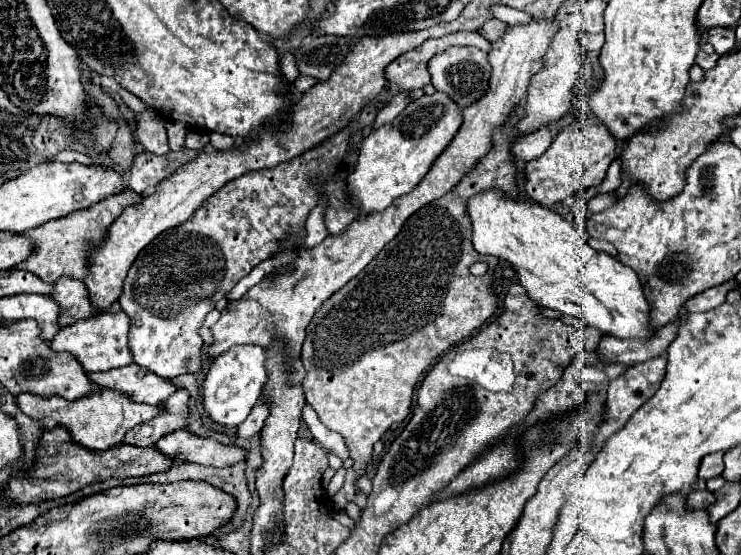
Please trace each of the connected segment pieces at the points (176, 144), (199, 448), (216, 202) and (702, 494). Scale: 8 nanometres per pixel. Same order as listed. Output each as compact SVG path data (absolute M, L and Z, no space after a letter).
M169 122L167 124L167 138L169 138L169 148L171 150L181 150L183 142L187 136L187 126L185 122Z
M175 430L155 444L165 456L181 462L193 462L213 468L225 468L245 458L245 450L237 446L221 446L211 438L197 438L185 430Z
M455 32L443 38L425 40L415 50L401 54L385 68L387 92L377 104L367 104L359 112L359 120L349 122L349 126L289 162L245 172L243 176L227 182L209 196L185 224L159 234L147 248L143 248L129 268L123 296L119 298L121 310L131 320L129 350L135 364L161 378L199 372L203 350L199 328L203 326L207 312L211 312L215 304L225 298L225 294L259 262L275 256L281 240L287 240L291 234L305 236L305 220L317 206L317 192L321 190L319 184L327 182L327 178L337 170L349 148L351 136L373 124L381 102L397 96L399 92L411 92L429 84L429 58L449 46L475 46L489 52L491 42L479 32Z
M693 490L693 494L689 494L689 508L703 508L711 498L709 494L709 490Z

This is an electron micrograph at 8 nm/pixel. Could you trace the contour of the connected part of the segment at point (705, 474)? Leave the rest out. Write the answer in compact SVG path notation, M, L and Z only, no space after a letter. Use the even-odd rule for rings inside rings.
M713 452L713 454L709 454L701 460L699 478L709 480L709 478L715 478L715 476L721 476L723 468L725 468L723 466L723 452Z

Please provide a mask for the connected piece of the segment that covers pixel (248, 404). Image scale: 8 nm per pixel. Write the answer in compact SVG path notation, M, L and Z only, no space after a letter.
M237 346L227 350L217 362L211 364L209 372L203 380L203 408L205 414L221 426L237 428L251 412L255 402L263 392L263 384L267 382L267 368L265 368L265 348L261 346Z

